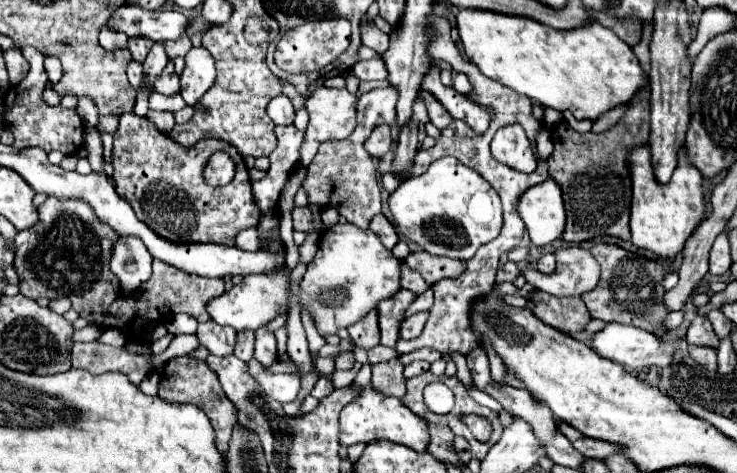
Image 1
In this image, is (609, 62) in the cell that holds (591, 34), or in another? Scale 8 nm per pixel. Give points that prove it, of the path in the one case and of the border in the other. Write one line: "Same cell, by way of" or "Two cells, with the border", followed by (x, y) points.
Same cell, by way of (605, 55)

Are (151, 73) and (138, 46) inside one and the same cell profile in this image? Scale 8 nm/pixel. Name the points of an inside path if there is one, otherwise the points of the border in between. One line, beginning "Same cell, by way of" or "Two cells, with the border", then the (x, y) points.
Two cells, with the border (143, 64), (145, 58), (148, 56), (148, 53), (150, 52), (151, 43)

